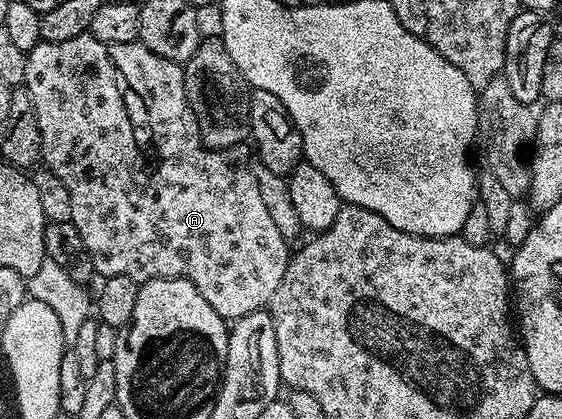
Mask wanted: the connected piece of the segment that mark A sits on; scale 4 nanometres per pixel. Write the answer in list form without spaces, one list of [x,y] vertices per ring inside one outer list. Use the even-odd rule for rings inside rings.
[[[89,33],[81,37],[73,37],[69,41],[40,41],[32,51],[27,52],[27,68],[25,69],[25,94],[33,101],[33,109],[37,109],[37,125],[41,129],[41,145],[43,146],[42,162],[46,170],[53,174],[69,189],[69,197],[73,205],[73,213],[69,222],[81,233],[81,241],[85,241],[85,249],[89,249],[89,257],[93,257],[95,274],[99,277],[129,277],[137,284],[144,284],[148,279],[187,279],[217,309],[217,313],[224,321],[234,321],[245,317],[254,311],[262,311],[270,304],[273,293],[277,285],[281,285],[281,277],[285,277],[285,269],[289,258],[288,240],[277,233],[277,224],[269,218],[269,212],[265,210],[265,205],[261,202],[261,192],[257,189],[255,171],[247,164],[247,147],[240,145],[230,147],[224,151],[214,151],[204,145],[200,137],[199,126],[197,125],[194,111],[187,103],[187,93],[185,91],[183,70],[178,63],[157,57],[148,47],[136,41],[134,43],[113,43],[113,55],[115,61],[111,63],[111,43],[97,41]],[[115,63],[119,71],[125,71],[129,81],[149,81],[149,97],[157,101],[167,101],[171,103],[175,111],[175,125],[171,125],[171,137],[167,135],[167,141],[159,139],[159,153],[161,153],[161,163],[139,163],[137,161],[137,151],[133,145],[133,137],[129,127],[115,127]]]

